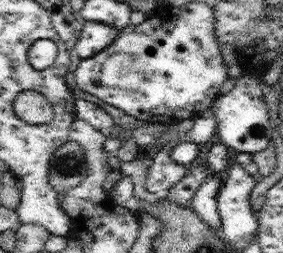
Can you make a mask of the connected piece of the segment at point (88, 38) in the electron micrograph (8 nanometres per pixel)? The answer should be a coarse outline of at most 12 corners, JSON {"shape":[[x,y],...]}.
{"shape":[[86,20],[75,53],[81,59],[104,50],[119,30]]}

